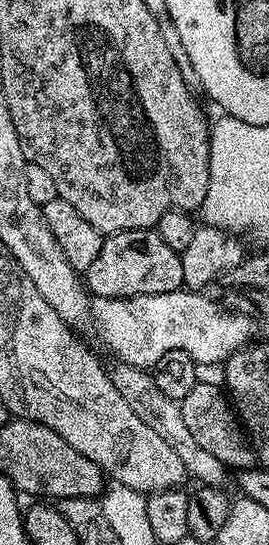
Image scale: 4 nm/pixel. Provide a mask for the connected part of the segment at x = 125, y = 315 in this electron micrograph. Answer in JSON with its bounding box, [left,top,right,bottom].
[91,288,251,370]

